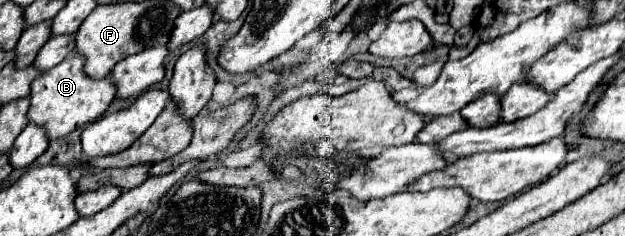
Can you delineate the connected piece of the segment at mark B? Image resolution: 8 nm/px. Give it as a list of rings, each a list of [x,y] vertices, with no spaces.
[[[78,55],[66,57],[62,63],[52,67],[50,71],[42,73],[32,81],[30,91],[30,109],[28,109],[28,123],[34,123],[46,131],[48,139],[60,139],[72,133],[74,129],[96,121],[104,115],[108,105],[112,103],[116,91],[110,79],[92,81],[82,71],[82,59]]]

